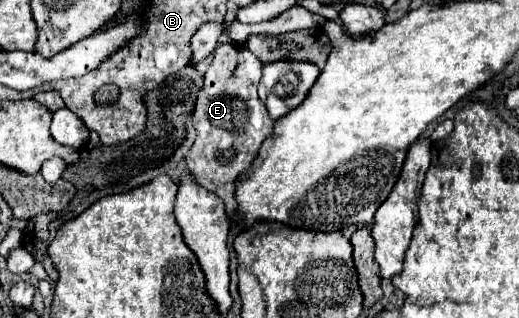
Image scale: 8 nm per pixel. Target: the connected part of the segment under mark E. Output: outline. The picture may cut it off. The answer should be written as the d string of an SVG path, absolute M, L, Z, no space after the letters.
M223 44L215 50L215 58L205 72L203 88L197 94L193 110L193 126L197 130L197 140L191 146L185 162L195 174L197 182L223 198L227 216L233 216L237 202L233 198L237 176L251 166L259 146L273 132L271 116L257 96L257 84L261 78L259 58L245 46Z

